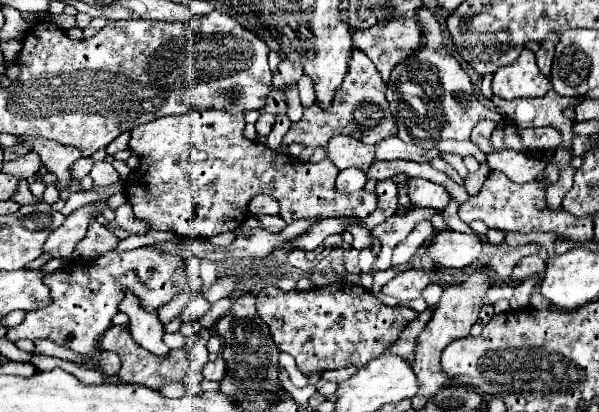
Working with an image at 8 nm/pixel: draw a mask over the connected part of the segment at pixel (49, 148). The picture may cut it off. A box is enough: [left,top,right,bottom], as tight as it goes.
[18,136,82,188]

